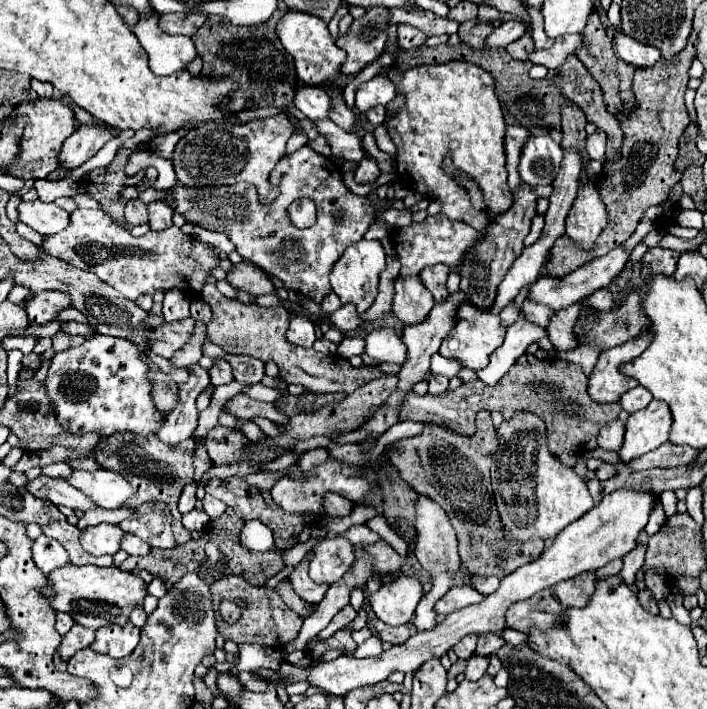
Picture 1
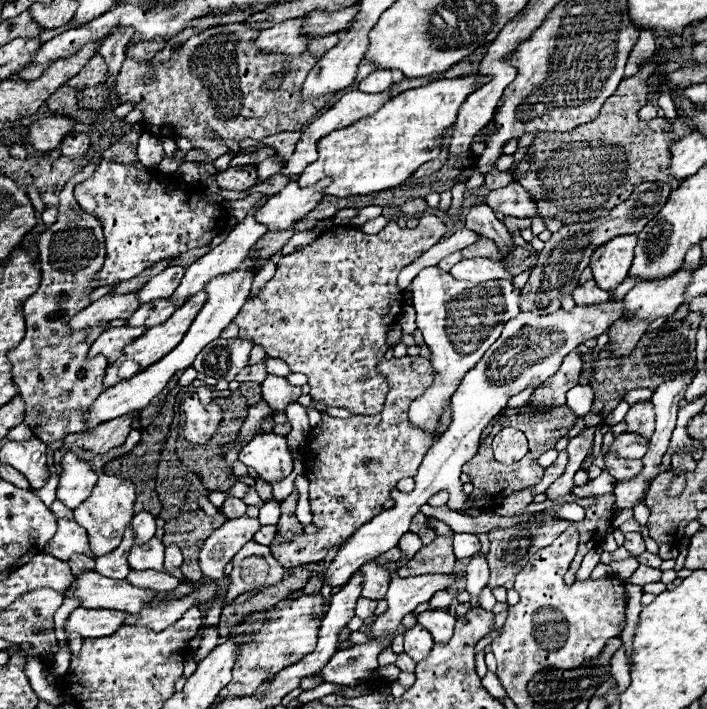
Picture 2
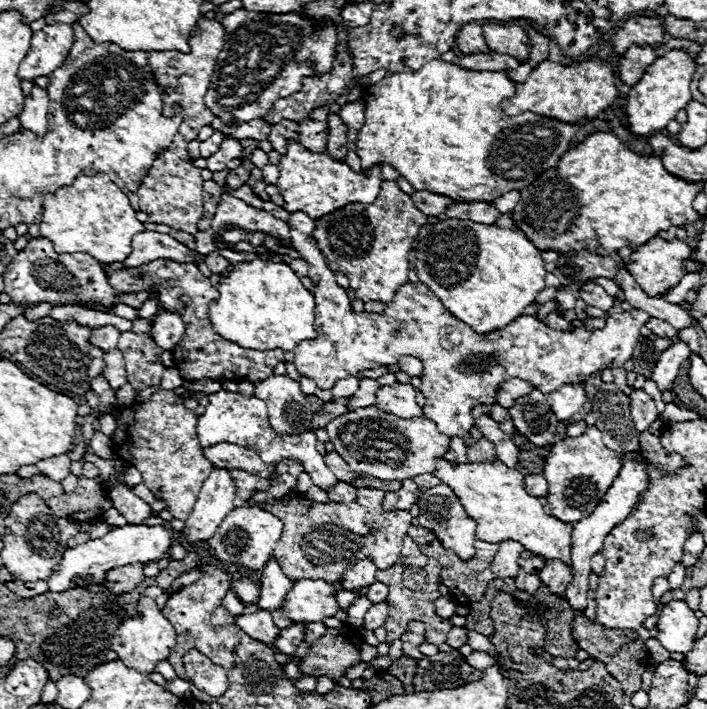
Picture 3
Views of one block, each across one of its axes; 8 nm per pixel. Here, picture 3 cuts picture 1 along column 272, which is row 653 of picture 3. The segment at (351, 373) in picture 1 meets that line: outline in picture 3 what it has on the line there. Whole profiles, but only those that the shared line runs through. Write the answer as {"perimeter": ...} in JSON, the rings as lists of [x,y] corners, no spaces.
{"perimeter":[[[330,628],[314,644],[310,644],[308,654],[298,664],[304,676],[328,676],[338,680],[344,676],[346,668],[352,668],[360,662],[360,648],[348,636]]]}

